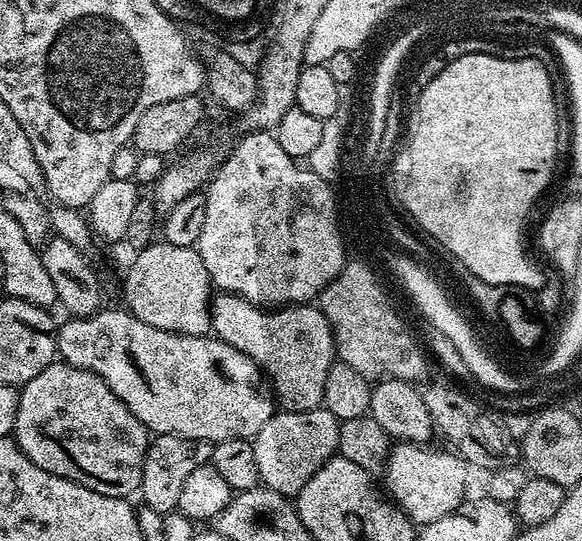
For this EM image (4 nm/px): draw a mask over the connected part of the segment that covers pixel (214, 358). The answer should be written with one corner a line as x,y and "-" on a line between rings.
102,309
82,319
66,318
64,320
66,323
62,322
57,328
57,354
64,362
70,363
72,367
87,369
91,373
103,377
103,381
107,381
111,393
115,393
115,397
119,397
119,401
123,401
123,405
127,405
127,409
131,409
131,413
135,413
135,417
139,417
139,421
145,426
146,431
153,435
178,435
184,439
198,439
204,443
214,444
219,441
231,441
232,439
247,439
251,441
257,436
259,429
263,429
263,425
267,421
271,421
271,417
275,414
275,403
268,394
265,396
261,392
263,372
257,363
251,361
242,351
227,345
223,340
214,337
212,334
176,335
170,331
155,329
155,325
147,325
143,321
139,321
129,310
120,310
108,311
108,309

